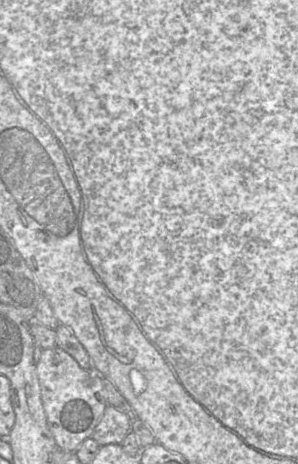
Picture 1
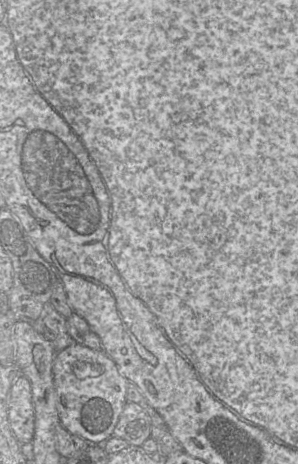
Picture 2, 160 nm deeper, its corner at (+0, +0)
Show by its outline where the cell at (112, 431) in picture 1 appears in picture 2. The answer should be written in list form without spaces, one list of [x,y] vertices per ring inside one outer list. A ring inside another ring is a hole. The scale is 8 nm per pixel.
[[[126,402],[113,436],[127,441],[133,447],[140,447],[151,437],[151,419],[137,404]]]

